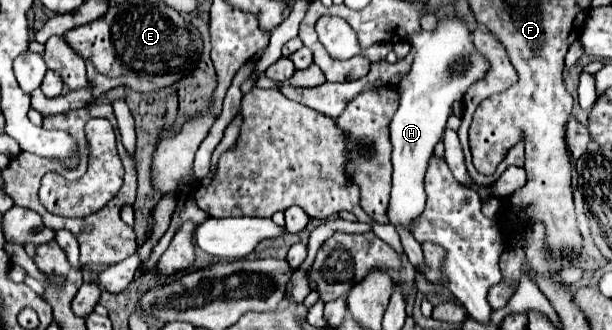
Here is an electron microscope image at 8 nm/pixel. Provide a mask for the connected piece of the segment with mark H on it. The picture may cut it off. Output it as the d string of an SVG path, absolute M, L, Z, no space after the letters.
M445 17L437 23L437 29L433 33L421 31L409 39L409 43L415 45L417 53L411 71L397 85L401 91L401 103L391 121L393 187L387 205L389 223L401 225L407 231L411 231L413 221L425 209L425 171L433 157L435 145L443 137L451 105L455 99L461 99L469 85L481 79L489 69L487 61L475 51L469 35L471 33L461 19Z

